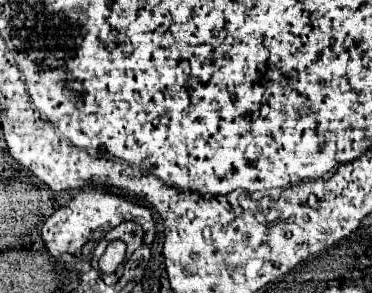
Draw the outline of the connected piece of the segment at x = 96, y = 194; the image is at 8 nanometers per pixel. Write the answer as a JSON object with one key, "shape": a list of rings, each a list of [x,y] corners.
{"shape":[[[84,189],[74,194],[72,200],[70,200],[70,204],[62,206],[60,210],[56,210],[44,222],[42,238],[46,242],[48,252],[56,260],[60,260],[62,254],[65,253],[79,256],[79,253],[82,253],[83,246],[88,242],[87,240],[90,240],[88,238],[95,237],[95,241],[98,242],[105,236],[108,230],[111,230],[114,226],[118,226],[124,220],[136,220],[140,224],[148,224],[152,220],[152,214],[150,214],[148,208],[138,206],[138,204],[126,200],[124,196],[118,196],[118,194],[101,190]]]}

